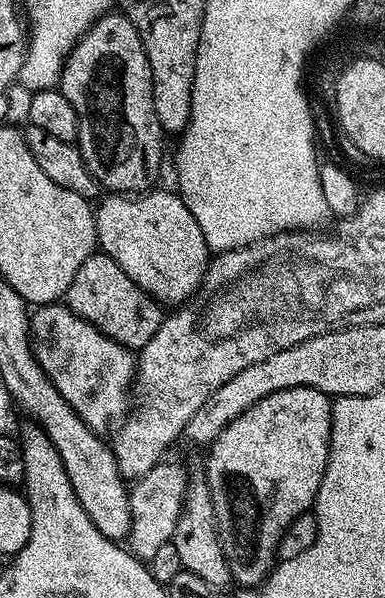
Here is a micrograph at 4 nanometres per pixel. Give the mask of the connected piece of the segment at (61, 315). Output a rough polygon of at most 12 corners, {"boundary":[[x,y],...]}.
{"boundary":[[62,303],[33,310],[38,366],[89,429],[131,412],[131,350]]}

